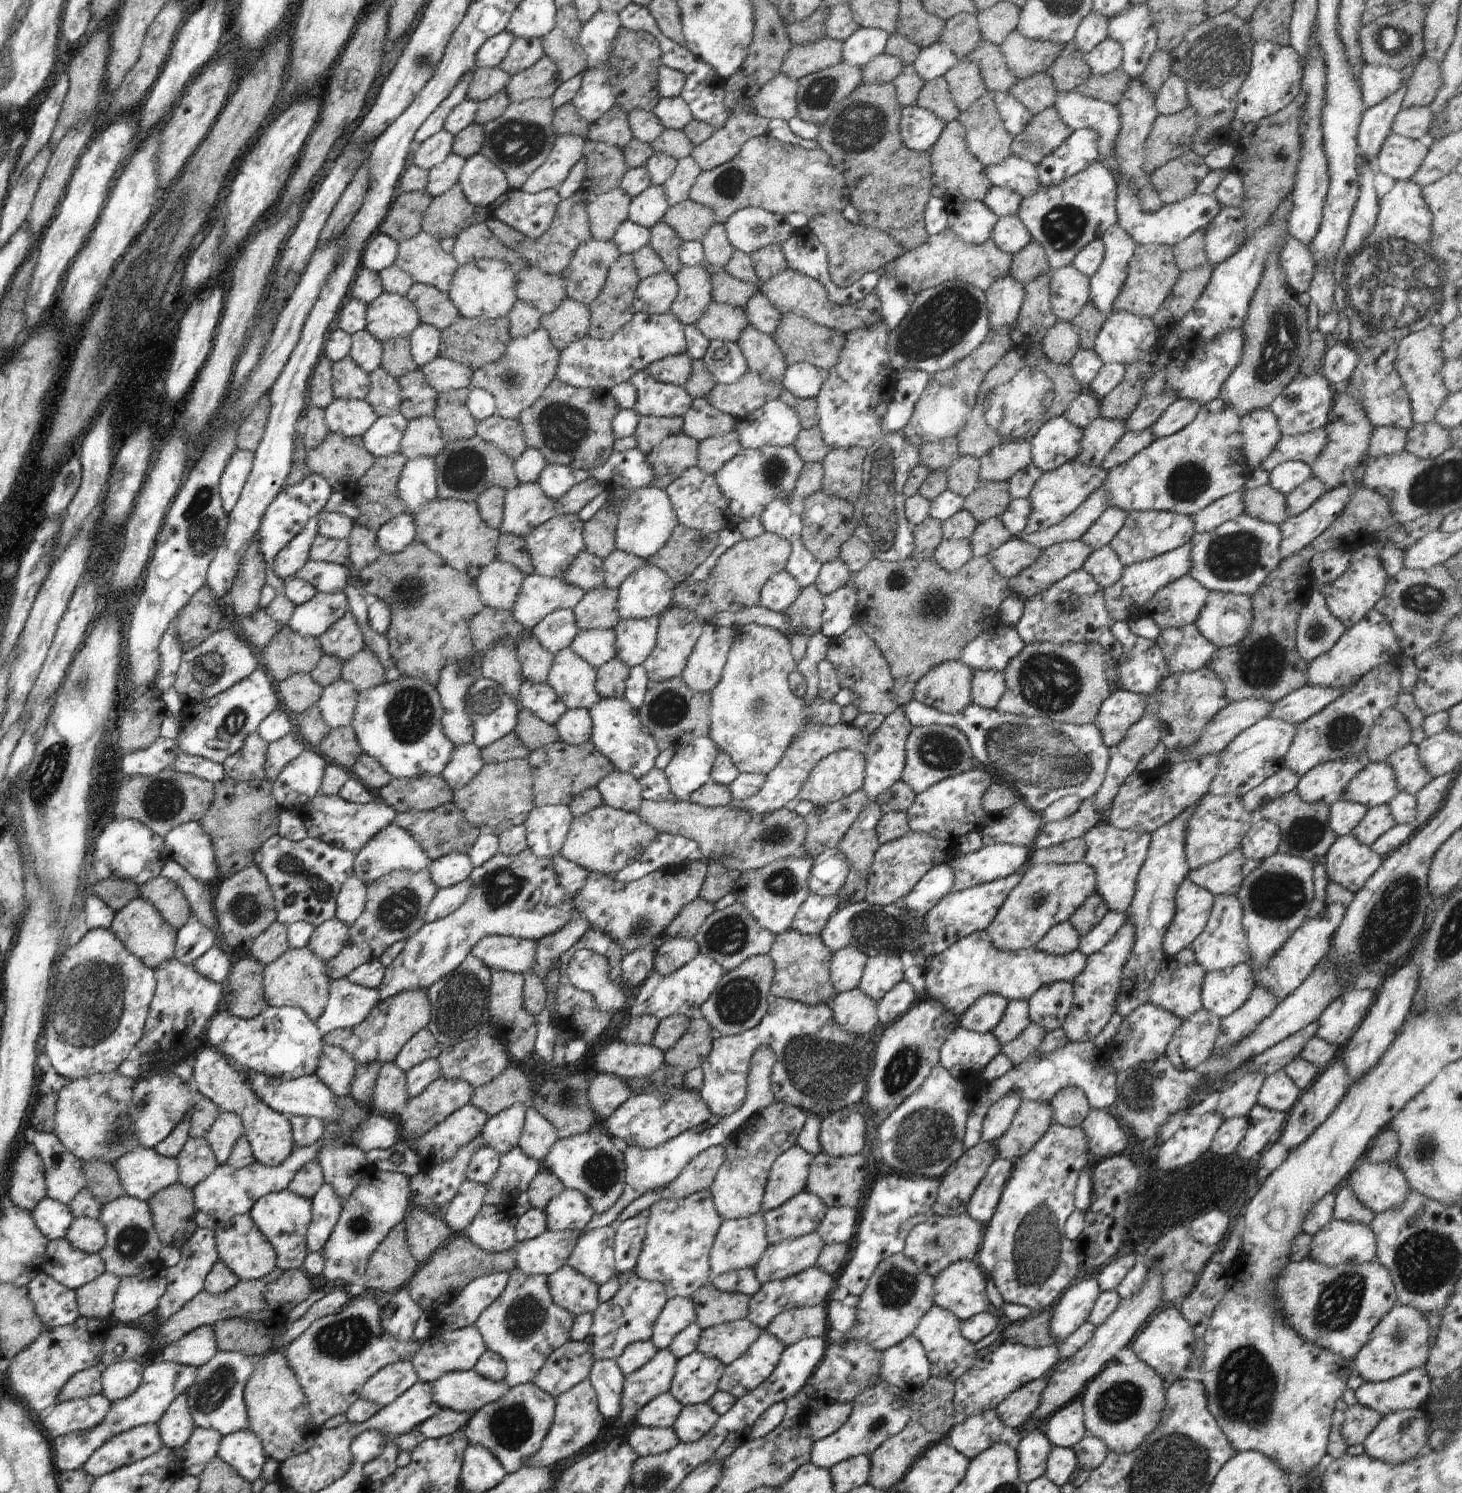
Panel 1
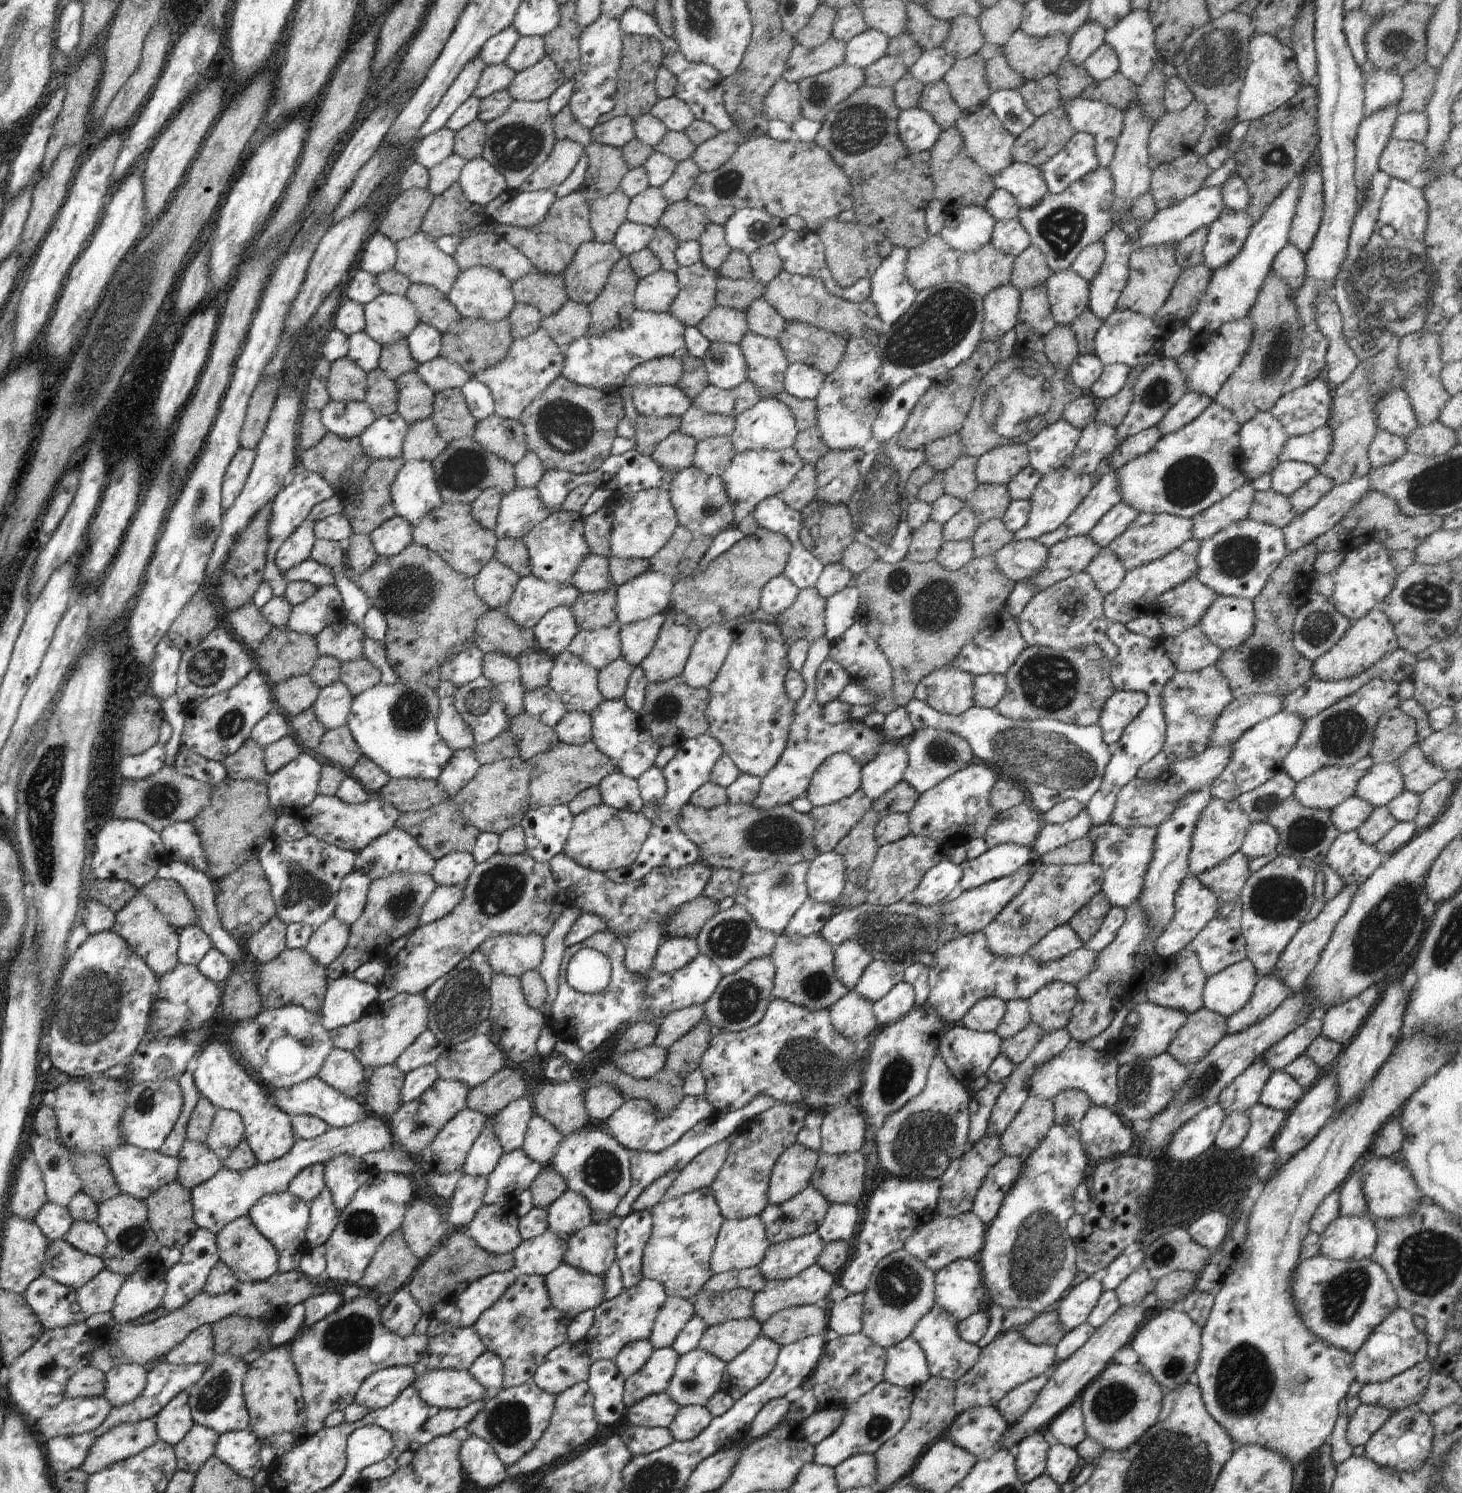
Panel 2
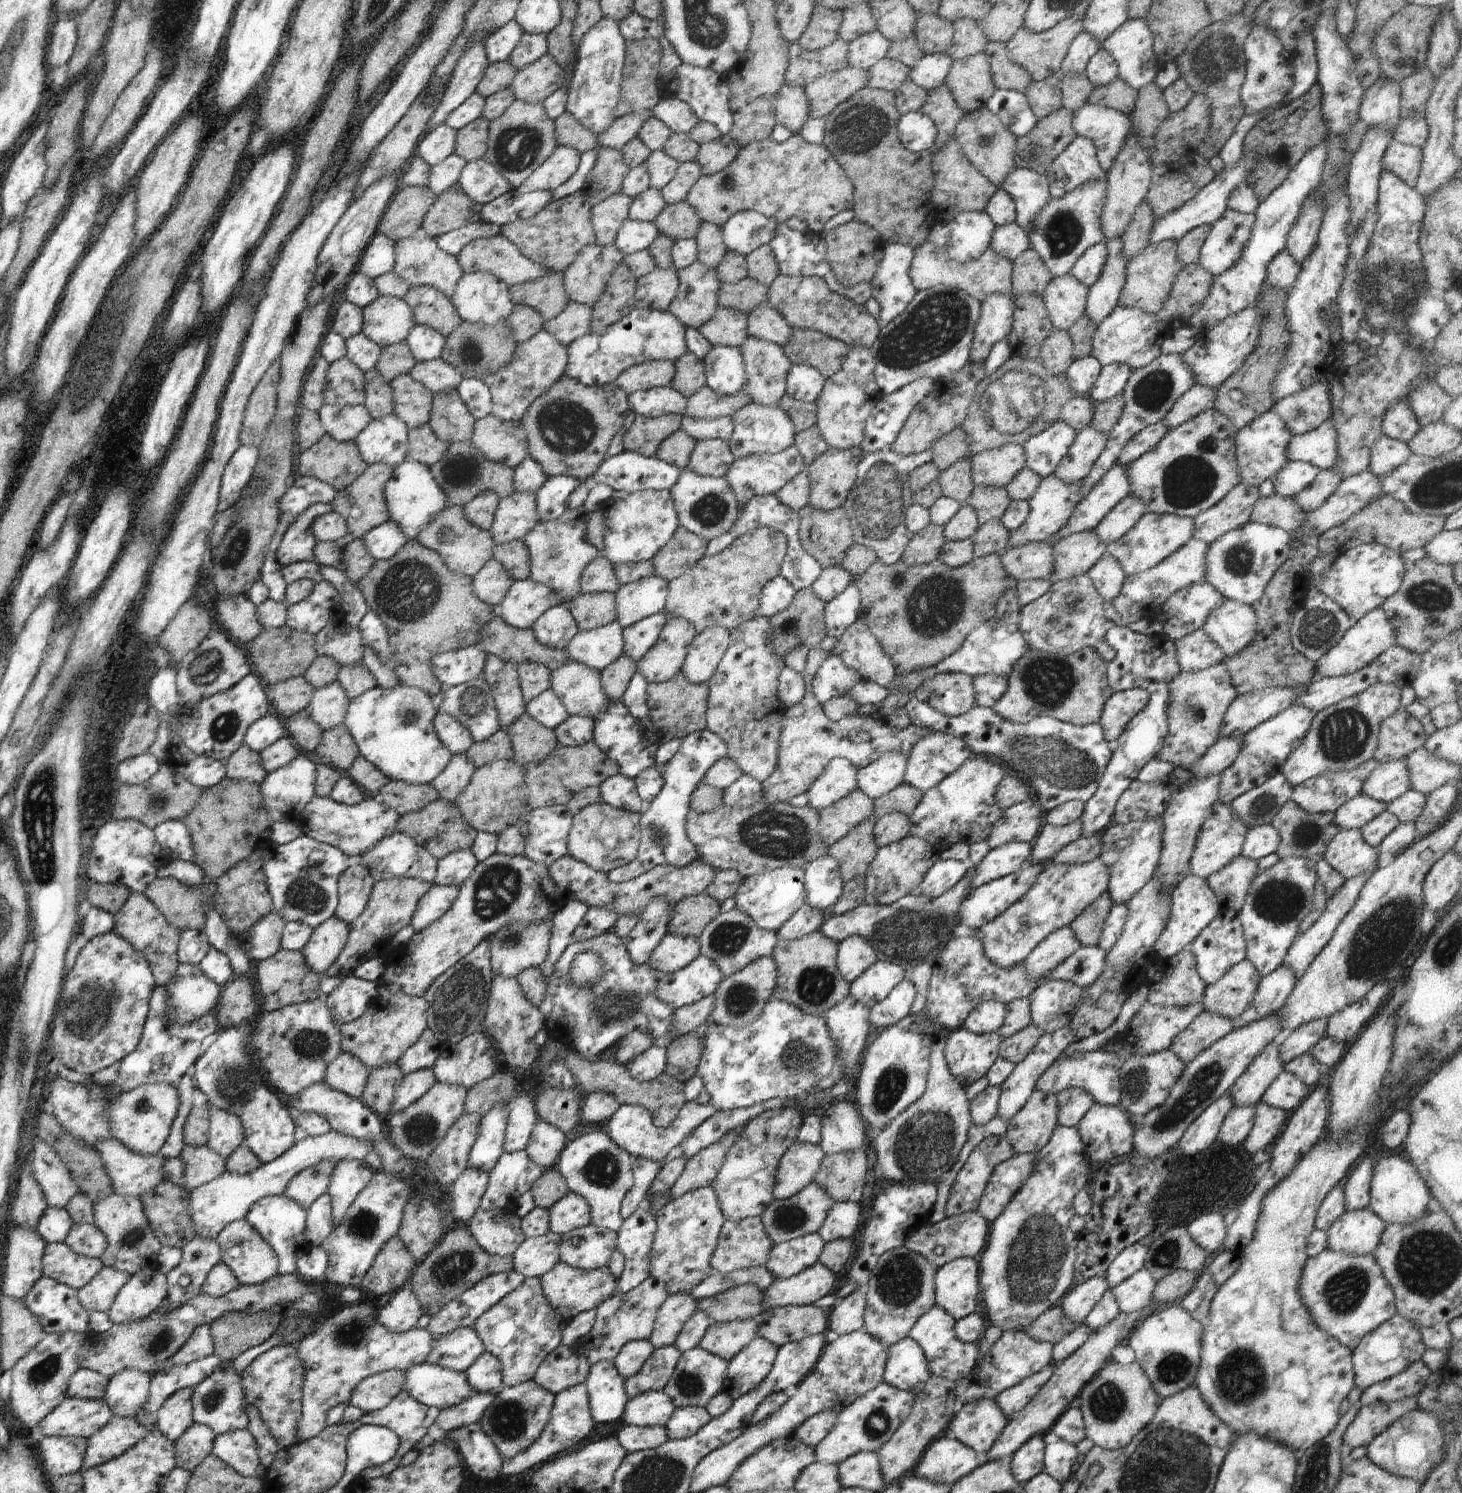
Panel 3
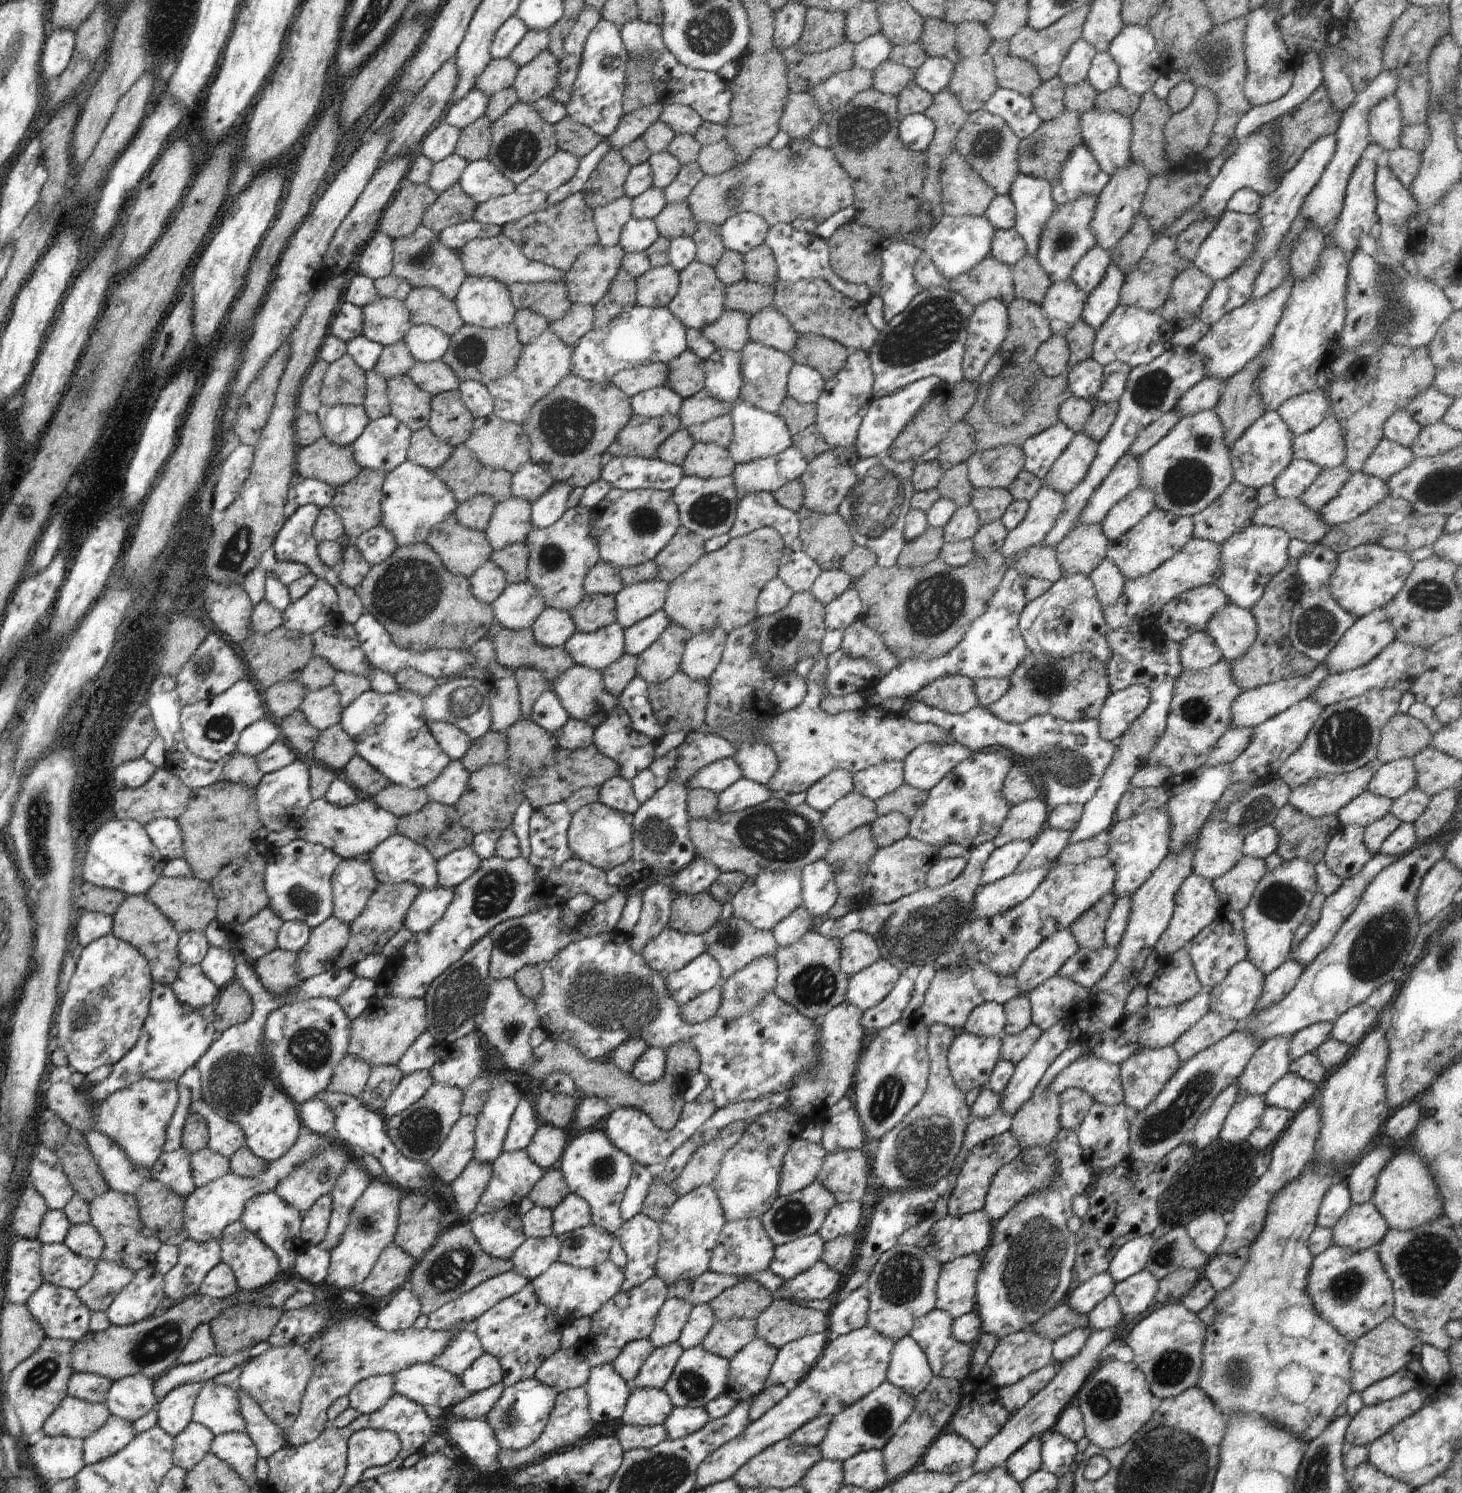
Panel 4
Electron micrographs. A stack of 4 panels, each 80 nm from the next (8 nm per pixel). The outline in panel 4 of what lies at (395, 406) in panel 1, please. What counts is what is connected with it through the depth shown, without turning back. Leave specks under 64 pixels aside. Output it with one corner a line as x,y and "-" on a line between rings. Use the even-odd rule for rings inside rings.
374,369
365,371
366,392
364,410
369,420
379,419
391,414
387,397
387,380
383,379

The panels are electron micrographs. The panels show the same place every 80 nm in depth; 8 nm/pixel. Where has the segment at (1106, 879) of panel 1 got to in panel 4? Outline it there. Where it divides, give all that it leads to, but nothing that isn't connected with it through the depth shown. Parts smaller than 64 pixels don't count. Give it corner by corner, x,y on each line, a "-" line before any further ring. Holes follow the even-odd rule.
1166,805
1110,825
1107,830
1110,844
1106,858
1114,865
1116,871
1112,894
1117,899
1136,892
1169,854
1170,827

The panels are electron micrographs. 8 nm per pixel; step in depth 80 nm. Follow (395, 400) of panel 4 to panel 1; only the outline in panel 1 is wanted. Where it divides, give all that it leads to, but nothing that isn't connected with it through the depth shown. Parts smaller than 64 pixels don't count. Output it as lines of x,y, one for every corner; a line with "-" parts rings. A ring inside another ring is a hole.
419,368
398,377
402,402
400,414
409,421
420,417
434,417
437,392
428,384

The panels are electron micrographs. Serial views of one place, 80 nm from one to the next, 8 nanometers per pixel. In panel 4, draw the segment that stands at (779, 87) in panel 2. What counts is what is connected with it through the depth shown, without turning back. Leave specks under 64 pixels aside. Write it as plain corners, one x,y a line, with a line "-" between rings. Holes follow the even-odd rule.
807,91
786,95
779,128
787,132
792,139
808,138
818,123
826,123
827,116
821,112
814,97

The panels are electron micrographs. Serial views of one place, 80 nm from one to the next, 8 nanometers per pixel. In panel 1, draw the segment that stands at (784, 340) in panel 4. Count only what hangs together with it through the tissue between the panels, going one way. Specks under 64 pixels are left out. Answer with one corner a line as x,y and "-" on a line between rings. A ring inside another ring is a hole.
762,292
753,294
744,308
746,320
754,328
767,335
774,334
778,326
781,314

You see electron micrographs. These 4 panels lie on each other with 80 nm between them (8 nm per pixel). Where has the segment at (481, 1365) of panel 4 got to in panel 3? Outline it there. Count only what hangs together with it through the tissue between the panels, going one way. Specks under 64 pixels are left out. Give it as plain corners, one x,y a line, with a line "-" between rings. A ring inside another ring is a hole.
484,1351
474,1364
466,1370
466,1376
474,1391
486,1393
501,1388
503,1384
503,1366
493,1354

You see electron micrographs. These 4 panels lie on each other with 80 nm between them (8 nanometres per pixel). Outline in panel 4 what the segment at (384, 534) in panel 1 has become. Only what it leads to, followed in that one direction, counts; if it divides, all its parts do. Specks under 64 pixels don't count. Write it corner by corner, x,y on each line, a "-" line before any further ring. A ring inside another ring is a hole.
382,524
363,532
352,543
371,566
390,558
398,547
395,536

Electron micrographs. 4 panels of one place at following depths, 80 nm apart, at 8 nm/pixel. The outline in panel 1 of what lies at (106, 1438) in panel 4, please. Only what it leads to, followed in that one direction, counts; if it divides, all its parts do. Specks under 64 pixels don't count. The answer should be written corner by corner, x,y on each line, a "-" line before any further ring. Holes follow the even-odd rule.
142,1425
102,1445
83,1466
93,1477
111,1473
152,1456
164,1446
157,1425

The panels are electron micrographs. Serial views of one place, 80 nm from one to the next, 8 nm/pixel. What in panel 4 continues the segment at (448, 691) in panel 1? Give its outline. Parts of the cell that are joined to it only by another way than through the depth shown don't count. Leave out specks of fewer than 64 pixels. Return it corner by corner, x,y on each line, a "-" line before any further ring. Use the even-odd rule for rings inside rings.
428,721
432,736
446,754
454,759
461,759
470,748
472,739
457,726
446,721

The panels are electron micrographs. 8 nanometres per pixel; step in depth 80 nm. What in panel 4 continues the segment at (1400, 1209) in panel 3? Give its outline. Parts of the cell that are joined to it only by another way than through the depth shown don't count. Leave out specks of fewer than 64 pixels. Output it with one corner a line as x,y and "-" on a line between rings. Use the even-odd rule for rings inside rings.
1404,1152
1388,1160
1378,1175
1371,1203
1384,1217
1390,1229
1416,1228
1422,1223
1441,1216
1443,1199
1427,1166
1418,1153

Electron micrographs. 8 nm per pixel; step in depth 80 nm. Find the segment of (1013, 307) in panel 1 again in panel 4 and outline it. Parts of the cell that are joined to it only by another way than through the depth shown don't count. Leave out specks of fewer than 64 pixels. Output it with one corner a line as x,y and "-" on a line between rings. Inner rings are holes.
988,299
975,307
967,328
962,363
964,379
978,380
984,366
1001,348
1009,328
1009,312
1001,300

